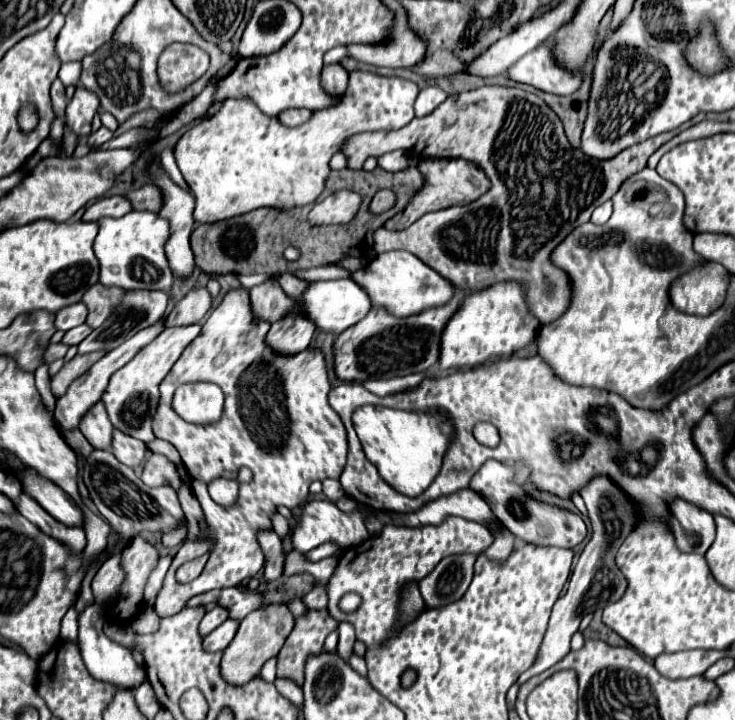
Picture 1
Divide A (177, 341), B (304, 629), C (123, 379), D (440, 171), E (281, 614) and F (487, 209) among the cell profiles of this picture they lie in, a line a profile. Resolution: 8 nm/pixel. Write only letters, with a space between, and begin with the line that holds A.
A C
B
D
E
F

